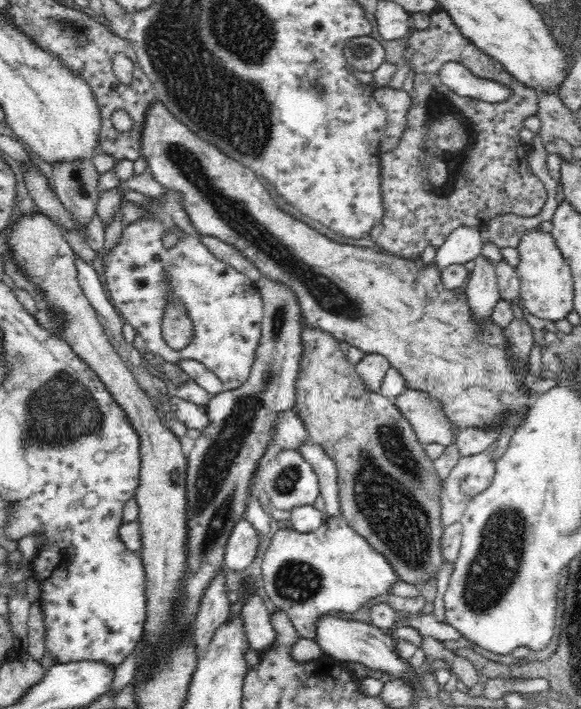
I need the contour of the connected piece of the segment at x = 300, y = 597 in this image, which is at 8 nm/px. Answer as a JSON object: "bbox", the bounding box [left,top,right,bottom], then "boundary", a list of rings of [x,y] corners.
{"bbox":[260,516,398,640],"boundary":[[[343,516],[327,518],[325,524],[311,533],[301,533],[292,528],[279,529],[271,538],[260,561],[268,597],[292,619],[300,637],[309,640],[315,640],[315,627],[320,616],[333,612],[356,613],[366,602],[389,593],[398,581],[386,558],[358,535]]]}

